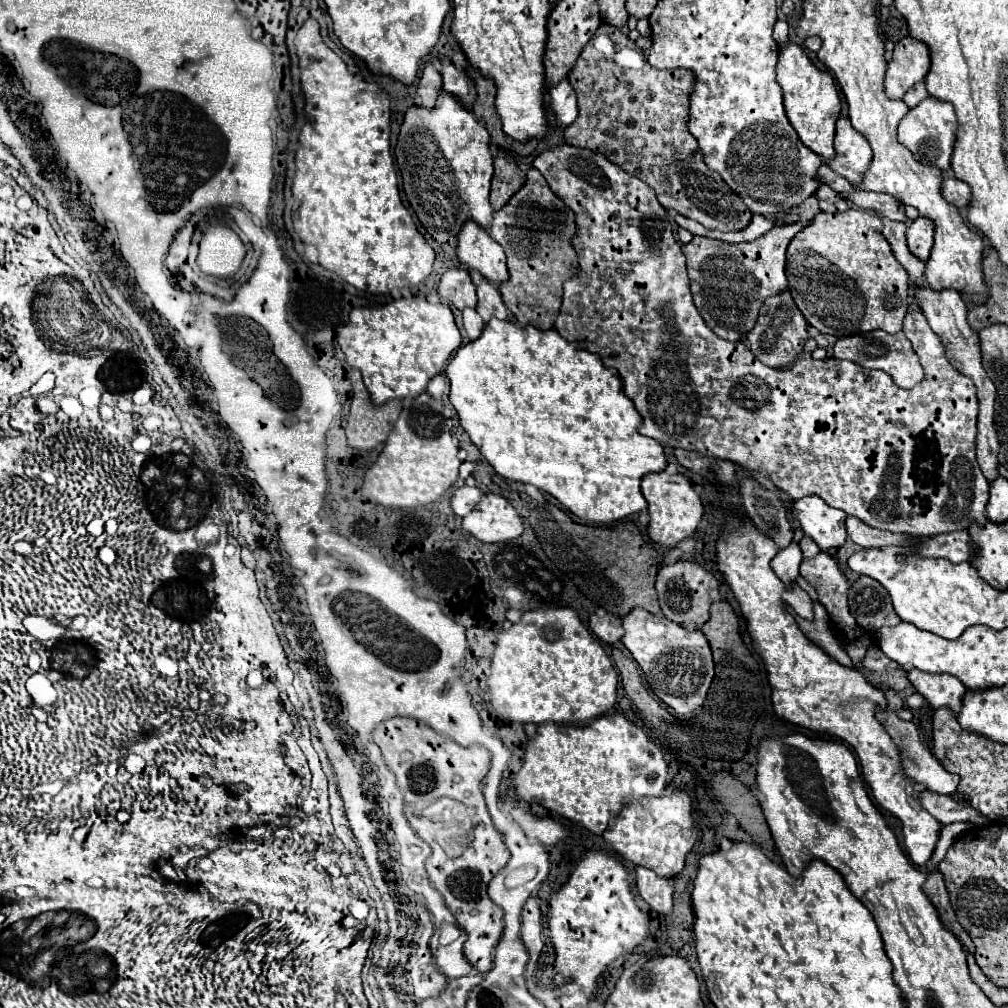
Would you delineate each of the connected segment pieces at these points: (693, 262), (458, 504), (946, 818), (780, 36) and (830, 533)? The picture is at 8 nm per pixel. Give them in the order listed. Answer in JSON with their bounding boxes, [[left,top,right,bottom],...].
[[681,221,807,343],[451,485,485,517],[919,791,987,825],[773,19,789,45],[791,495,847,551]]

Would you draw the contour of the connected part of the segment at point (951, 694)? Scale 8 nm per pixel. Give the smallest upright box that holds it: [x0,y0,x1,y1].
[907,669,967,717]

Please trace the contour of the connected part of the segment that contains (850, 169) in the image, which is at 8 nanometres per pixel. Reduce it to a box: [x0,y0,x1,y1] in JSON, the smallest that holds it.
[827,117,871,183]

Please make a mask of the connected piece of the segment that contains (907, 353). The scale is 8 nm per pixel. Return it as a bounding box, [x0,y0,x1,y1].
[833,331,923,389]

